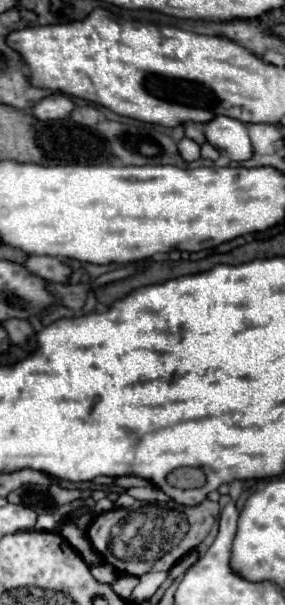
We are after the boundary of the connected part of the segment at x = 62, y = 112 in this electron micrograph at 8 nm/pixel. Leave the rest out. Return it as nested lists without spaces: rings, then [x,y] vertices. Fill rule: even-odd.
[[[50,94],[34,106],[34,116],[38,120],[62,120],[74,112],[74,102],[66,94]]]

